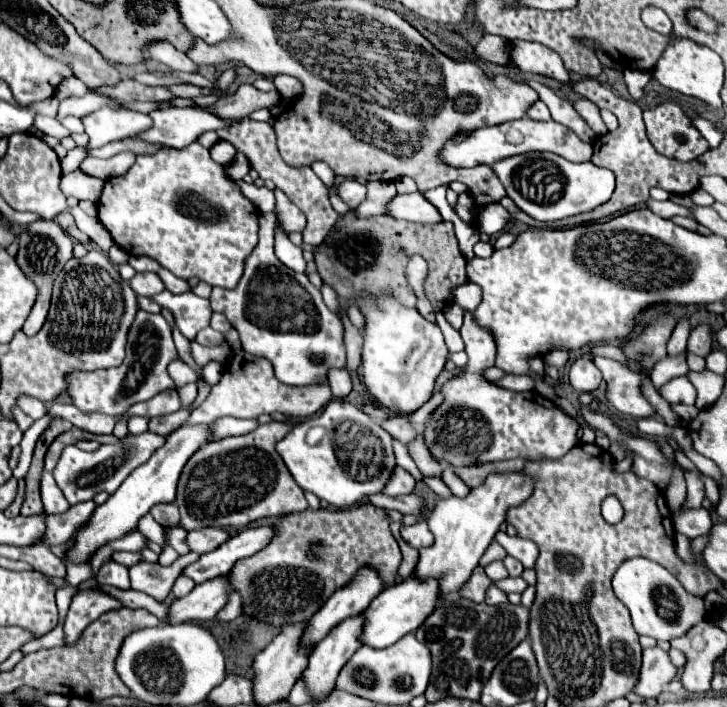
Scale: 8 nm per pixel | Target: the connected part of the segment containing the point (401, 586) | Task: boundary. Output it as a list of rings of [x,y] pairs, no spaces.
[[[411,575],[411,577],[407,577],[405,581],[383,589],[383,591],[371,601],[371,605],[363,611],[367,623],[365,623],[365,627],[363,627],[361,641],[363,641],[365,645],[375,647],[375,649],[393,645],[393,643],[399,641],[403,635],[413,633],[413,631],[429,617],[429,613],[439,605],[439,601],[441,601],[439,581],[433,579],[433,577],[429,577],[429,579],[419,579],[417,575]]]

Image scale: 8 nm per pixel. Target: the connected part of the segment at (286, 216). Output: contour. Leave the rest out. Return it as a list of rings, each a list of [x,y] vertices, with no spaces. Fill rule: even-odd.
[[[275,189],[275,199],[277,199],[279,223],[285,229],[285,233],[289,233],[289,231],[303,231],[305,215],[279,189]]]

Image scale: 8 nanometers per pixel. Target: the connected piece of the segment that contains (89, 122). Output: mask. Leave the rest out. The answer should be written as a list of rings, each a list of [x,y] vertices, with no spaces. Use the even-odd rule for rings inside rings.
[[[101,107],[95,113],[89,113],[81,119],[85,133],[89,135],[89,147],[103,147],[109,141],[119,141],[133,137],[141,131],[147,131],[153,121],[145,113],[129,109],[111,109]]]

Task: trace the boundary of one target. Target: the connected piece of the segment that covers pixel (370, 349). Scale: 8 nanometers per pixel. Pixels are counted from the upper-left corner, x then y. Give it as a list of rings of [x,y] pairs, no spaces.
[[[393,297],[359,299],[359,309],[365,317],[361,365],[367,391],[393,415],[415,413],[431,399],[435,379],[447,361],[447,345],[441,329],[419,315],[415,307],[409,309]]]

